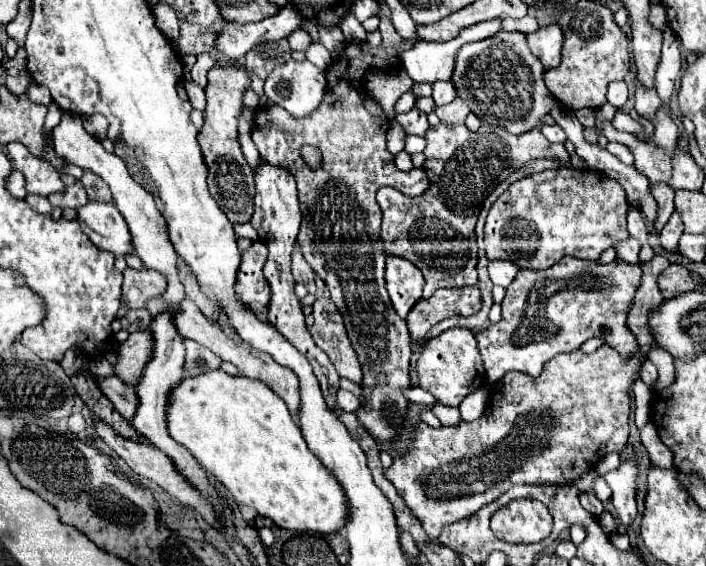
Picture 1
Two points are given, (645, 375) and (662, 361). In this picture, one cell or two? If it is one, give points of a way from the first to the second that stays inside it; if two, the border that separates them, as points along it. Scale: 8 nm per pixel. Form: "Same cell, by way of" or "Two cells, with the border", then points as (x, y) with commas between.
Two cells, with the border (647, 362), (654, 364), (658, 371), (658, 379), (657, 382), (654, 384), (653, 388)

